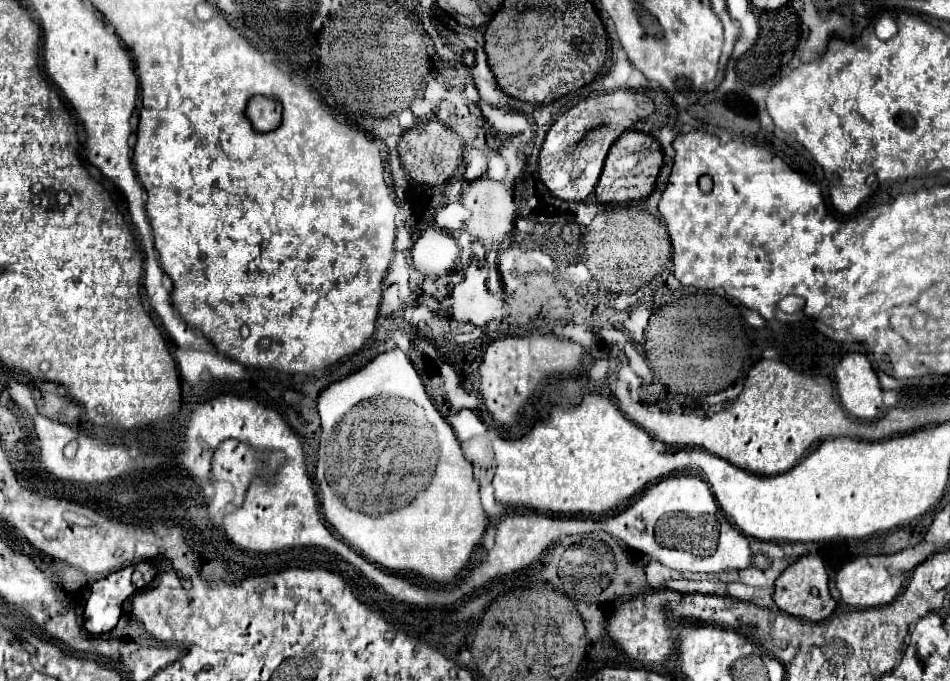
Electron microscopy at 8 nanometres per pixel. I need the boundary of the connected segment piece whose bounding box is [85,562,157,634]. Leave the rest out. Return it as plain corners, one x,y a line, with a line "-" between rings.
139,562
139,564
133,564
133,566
127,566
119,572
113,572
101,580
97,580
93,586
91,586
91,596
87,598
87,604
85,604
85,630
91,632
91,634
105,634
109,630
113,630
121,618
121,612
123,612
123,602
143,590
145,586
149,586
153,582
157,574
157,566
153,562

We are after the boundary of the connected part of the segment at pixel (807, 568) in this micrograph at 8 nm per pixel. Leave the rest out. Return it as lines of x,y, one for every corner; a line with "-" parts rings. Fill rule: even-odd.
807,554
807,556
801,556
797,562
789,564
783,570
783,574
775,580
773,600
775,600
779,610
783,610
783,612
787,612
791,616
811,620
811,622
819,622
819,620
825,620
827,616
831,616
837,602
829,594
829,576
827,576
827,570
825,570
825,564
823,564
821,556
-
811,588
819,590
817,596
811,594

